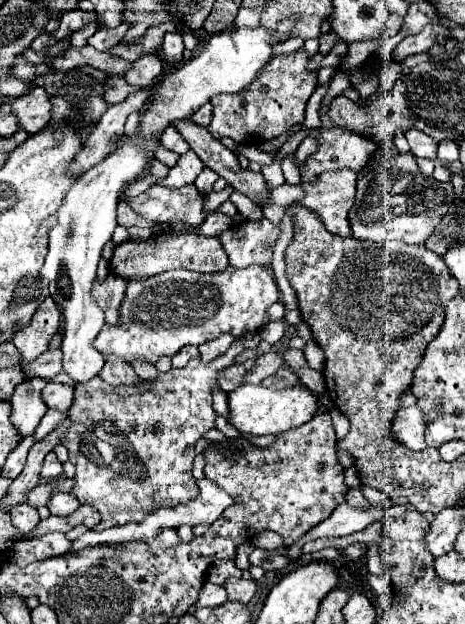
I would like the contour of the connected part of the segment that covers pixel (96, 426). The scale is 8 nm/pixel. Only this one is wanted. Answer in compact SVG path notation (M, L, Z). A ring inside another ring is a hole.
M235 340L231 348L211 362L203 362L199 356L191 358L183 368L171 368L169 372L159 372L155 380L139 382L151 388L133 396L121 396L115 392L117 386L107 384L101 376L89 382L75 384L73 406L69 408L71 426L61 436L61 444L69 450L69 460L75 464L75 486L73 494L81 504L93 506L101 514L101 522L93 528L97 532L125 526L129 522L141 522L159 508L175 508L187 504L199 496L199 488L191 474L193 458L197 456L195 444L203 438L207 430L215 428L217 412L213 410L213 388L219 386L219 372L235 364L235 358L243 352L243 344Z

